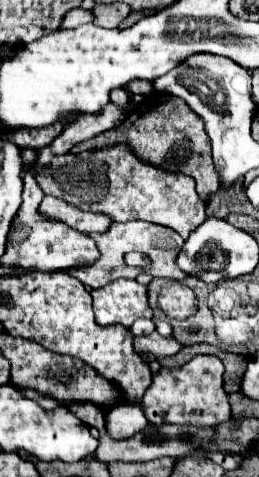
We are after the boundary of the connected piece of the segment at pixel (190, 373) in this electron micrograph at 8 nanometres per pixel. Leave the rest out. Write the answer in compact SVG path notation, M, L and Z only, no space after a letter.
M196 355L182 367L162 367L152 379L152 387L142 397L142 409L150 423L174 423L174 425L194 425L194 427L214 427L230 419L228 397L222 389L224 365L216 355Z

